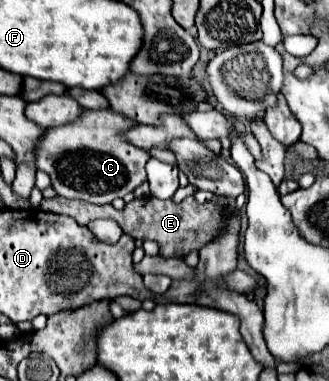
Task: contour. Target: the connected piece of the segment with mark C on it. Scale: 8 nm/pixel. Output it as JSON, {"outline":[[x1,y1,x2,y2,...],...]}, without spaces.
{"outline":[[109,109,83,111,77,121,45,131,35,145,35,165,51,177,53,189,61,197,81,199,95,205,111,203,113,199,131,193,147,179,145,163,151,155,139,147,133,147,119,135,131,125,135,125,135,121]]}

